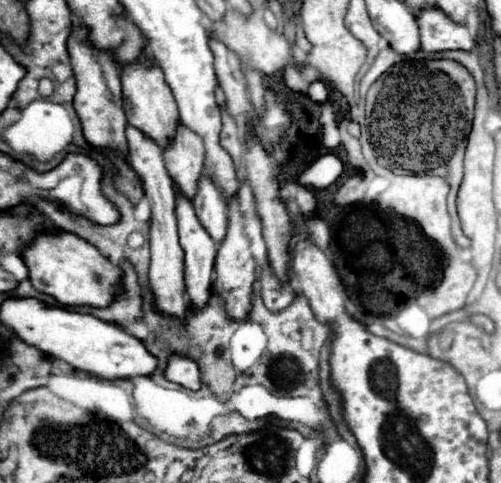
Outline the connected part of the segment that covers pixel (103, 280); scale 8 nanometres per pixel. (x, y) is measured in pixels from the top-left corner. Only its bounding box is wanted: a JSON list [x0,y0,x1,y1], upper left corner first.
[23,231,123,307]

